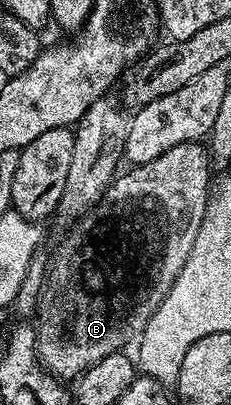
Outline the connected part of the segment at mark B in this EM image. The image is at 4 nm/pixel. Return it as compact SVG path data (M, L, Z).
M201 142L167 148L163 156L118 173L96 206L80 219L77 225L81 226L62 240L53 266L51 262L48 267L47 285L35 310L37 360L53 377L76 379L91 364L103 360L103 356L124 351L125 345L140 335L179 272L183 272L191 248L195 248L195 236L199 236L199 224L205 218L211 193L209 166L211 155Z

